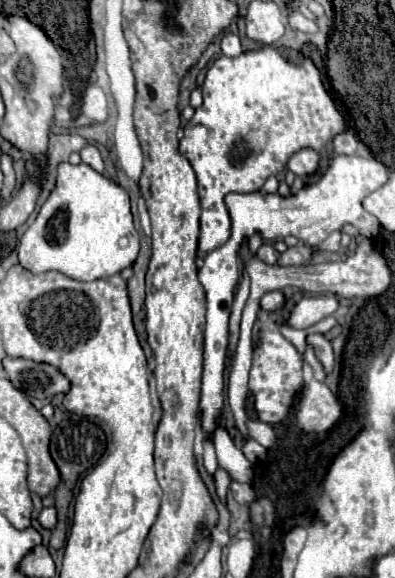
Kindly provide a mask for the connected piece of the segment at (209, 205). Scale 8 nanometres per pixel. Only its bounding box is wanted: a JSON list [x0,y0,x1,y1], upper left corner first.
[180,48,346,252]

